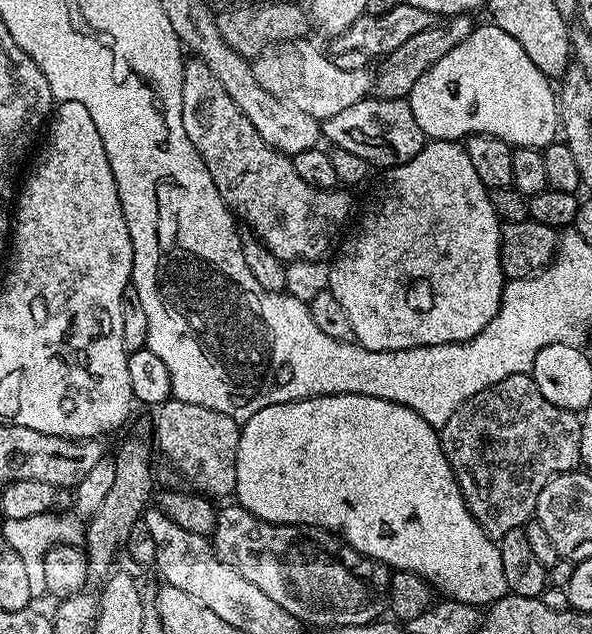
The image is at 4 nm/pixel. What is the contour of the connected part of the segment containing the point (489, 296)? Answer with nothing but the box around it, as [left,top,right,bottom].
[327,140,506,351]

